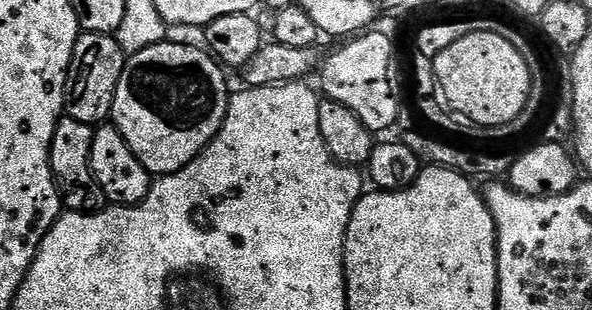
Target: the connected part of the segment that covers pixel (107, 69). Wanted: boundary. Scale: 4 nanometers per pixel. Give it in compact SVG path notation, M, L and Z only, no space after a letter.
M87 31L79 34L70 62L70 77L66 85L65 114L76 121L102 125L110 119L110 110L116 97L116 85L120 85L120 73L124 73L128 56L114 35L101 35Z

